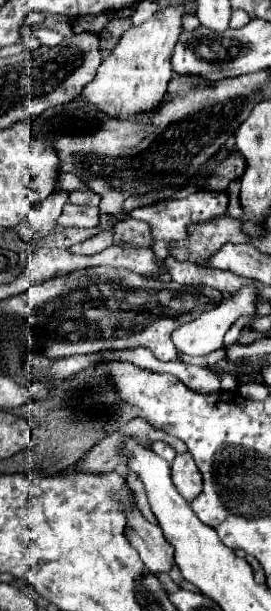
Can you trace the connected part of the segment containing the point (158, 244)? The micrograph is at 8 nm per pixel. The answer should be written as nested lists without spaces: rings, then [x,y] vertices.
[[[196,191],[196,193],[190,193],[186,199],[168,199],[168,201],[160,201],[160,203],[154,203],[154,205],[146,205],[146,207],[138,207],[130,213],[130,217],[134,219],[142,219],[146,223],[150,223],[150,229],[152,229],[152,235],[154,235],[154,255],[156,255],[156,261],[159,265],[159,280],[170,281],[170,276],[167,274],[165,267],[163,266],[164,260],[169,256],[167,244],[174,239],[186,239],[186,227],[188,223],[198,223],[198,221],[208,221],[208,219],[214,219],[222,213],[226,213],[226,207],[228,207],[228,197],[226,193],[222,191]]]

